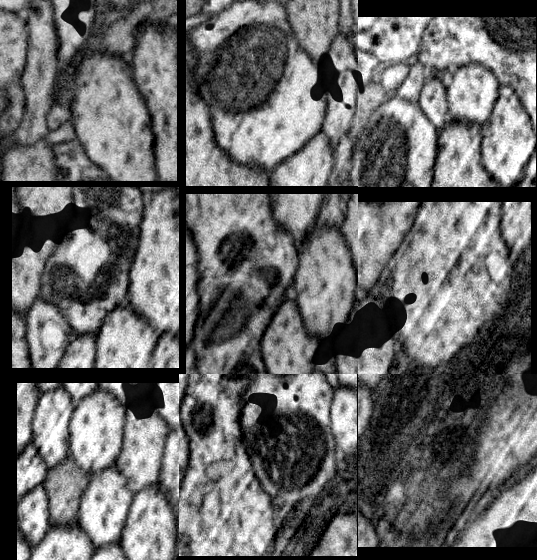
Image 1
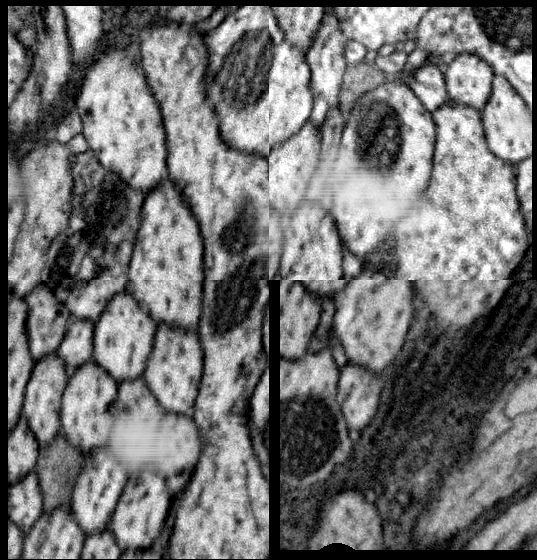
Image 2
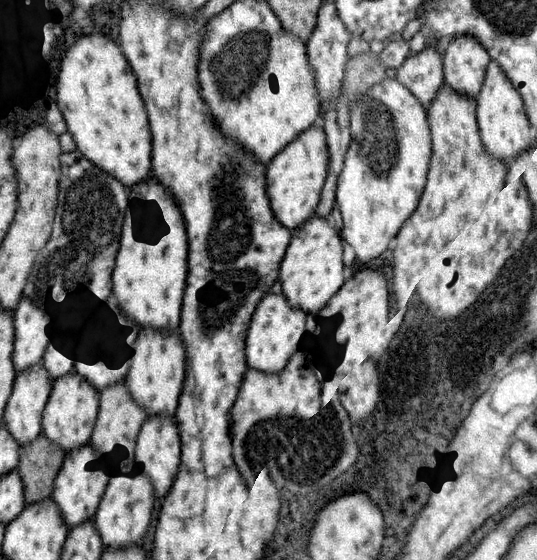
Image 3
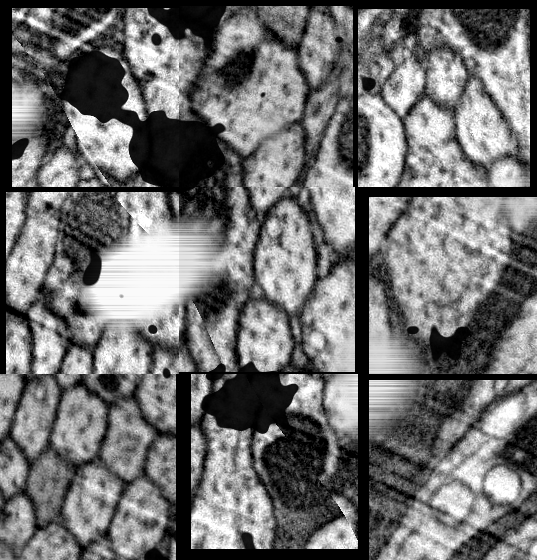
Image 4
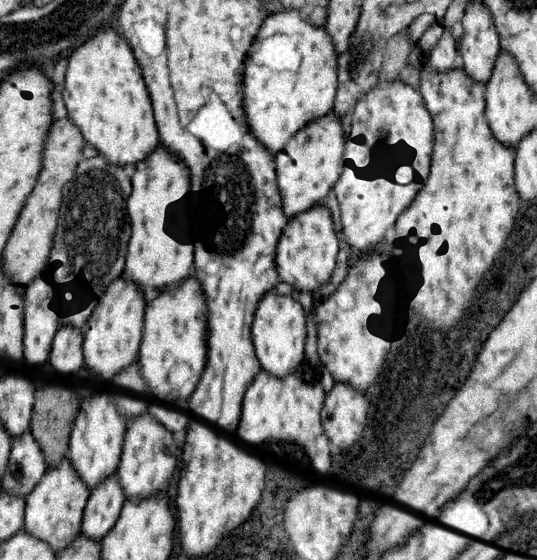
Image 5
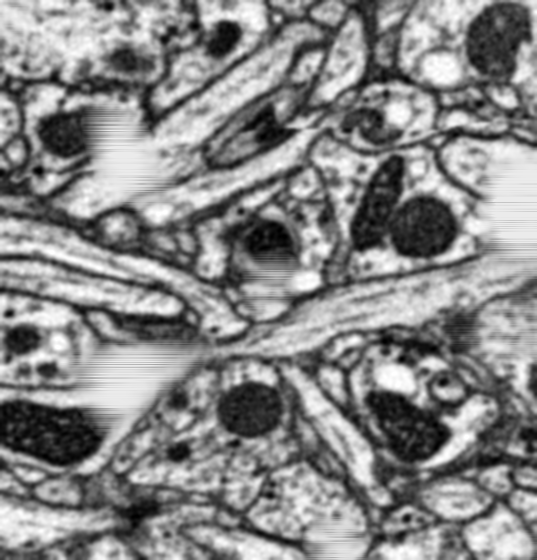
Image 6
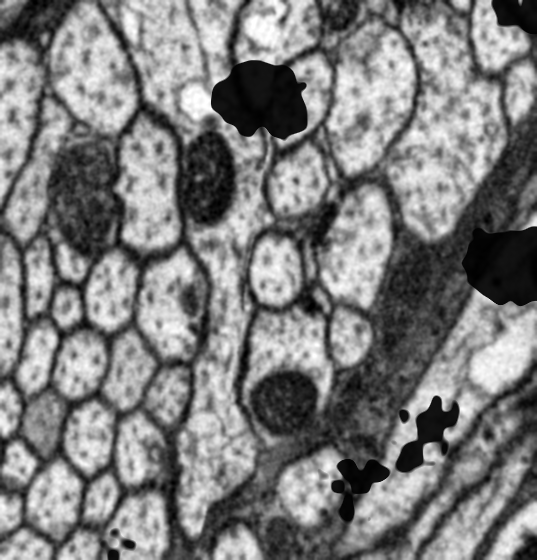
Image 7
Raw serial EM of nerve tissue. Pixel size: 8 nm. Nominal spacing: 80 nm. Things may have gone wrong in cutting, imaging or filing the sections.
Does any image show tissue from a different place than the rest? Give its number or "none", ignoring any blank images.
6

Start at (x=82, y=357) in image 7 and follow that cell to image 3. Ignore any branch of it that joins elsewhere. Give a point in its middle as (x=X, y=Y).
(x=68, y=419)

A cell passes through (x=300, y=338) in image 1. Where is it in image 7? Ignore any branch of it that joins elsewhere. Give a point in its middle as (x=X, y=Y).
(x=274, y=269)

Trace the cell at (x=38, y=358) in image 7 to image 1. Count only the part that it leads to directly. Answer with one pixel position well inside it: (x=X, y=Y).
(x=50, y=426)

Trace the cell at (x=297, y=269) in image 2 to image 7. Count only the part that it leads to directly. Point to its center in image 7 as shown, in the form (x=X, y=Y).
(x=295, y=186)

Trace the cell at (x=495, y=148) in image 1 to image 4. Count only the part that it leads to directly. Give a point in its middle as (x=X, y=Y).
(x=483, y=134)

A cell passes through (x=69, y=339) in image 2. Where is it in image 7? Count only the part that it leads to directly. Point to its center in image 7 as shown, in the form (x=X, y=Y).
(x=66, y=307)

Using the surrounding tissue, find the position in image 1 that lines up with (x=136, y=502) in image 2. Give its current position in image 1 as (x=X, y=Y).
(x=147, y=507)

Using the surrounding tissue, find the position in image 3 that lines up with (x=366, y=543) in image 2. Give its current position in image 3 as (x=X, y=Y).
(x=372, y=554)

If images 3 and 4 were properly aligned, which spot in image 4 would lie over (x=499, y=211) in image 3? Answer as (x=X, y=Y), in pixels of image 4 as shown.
(x=480, y=251)

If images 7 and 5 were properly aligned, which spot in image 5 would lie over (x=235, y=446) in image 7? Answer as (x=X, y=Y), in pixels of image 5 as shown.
(x=244, y=465)

